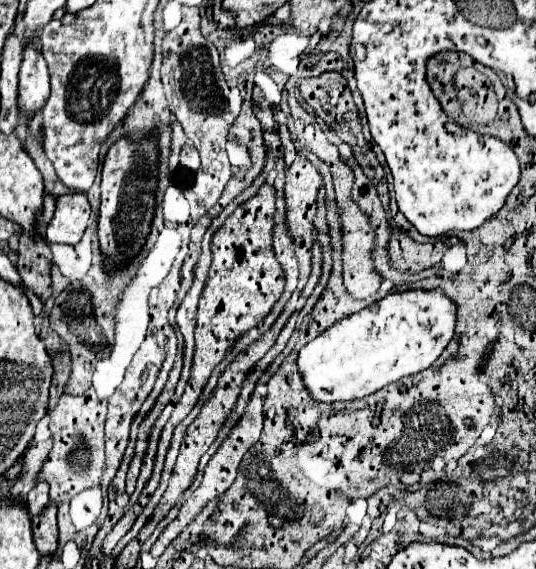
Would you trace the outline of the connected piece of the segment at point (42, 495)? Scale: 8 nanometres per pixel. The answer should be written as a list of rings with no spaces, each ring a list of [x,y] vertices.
[[[36,482],[36,486],[28,492],[26,496],[28,500],[28,512],[32,512],[32,516],[38,516],[42,512],[42,508],[46,508],[48,500],[48,482]]]

